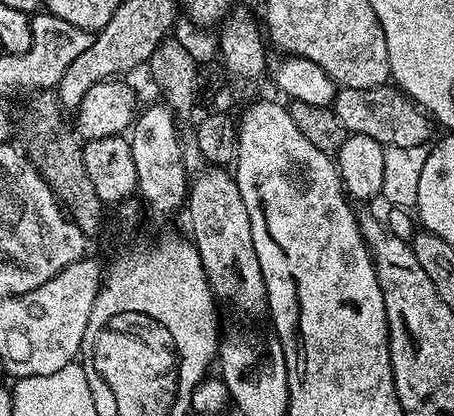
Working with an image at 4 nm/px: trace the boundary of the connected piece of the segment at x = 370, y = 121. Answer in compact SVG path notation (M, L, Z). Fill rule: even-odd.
M389 83L370 89L338 88L331 110L348 134L367 135L384 147L415 147L430 140L430 118L418 110L410 97L406 97L400 89Z

